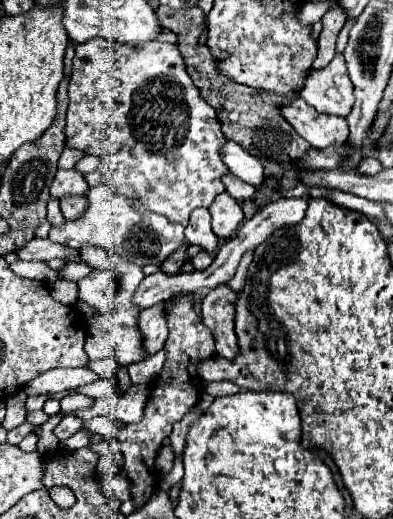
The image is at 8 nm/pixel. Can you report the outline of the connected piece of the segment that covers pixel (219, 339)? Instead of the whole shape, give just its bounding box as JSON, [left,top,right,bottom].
[202,285,238,359]

